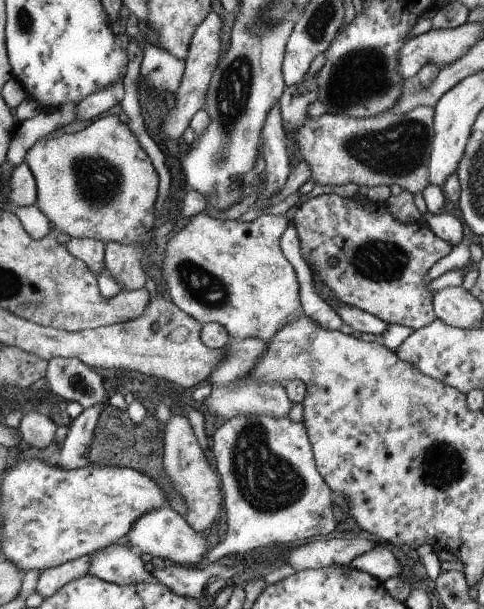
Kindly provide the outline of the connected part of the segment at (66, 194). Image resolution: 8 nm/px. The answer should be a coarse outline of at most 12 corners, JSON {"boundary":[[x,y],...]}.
{"boundary":[[119,116],[27,152],[57,234],[131,244],[159,176]]}

